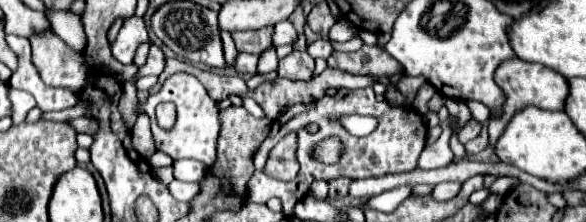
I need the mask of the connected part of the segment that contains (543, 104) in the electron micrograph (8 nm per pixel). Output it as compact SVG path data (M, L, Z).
M511 58L511 60L505 60L503 64L499 64L499 68L495 70L495 82L503 90L505 102L503 102L503 110L499 116L489 116L489 144L491 146L495 146L499 134L503 134L503 130L505 130L505 124L523 106L533 104L543 110L563 110L563 102L567 98L567 80L561 74L557 74L555 70L551 70L543 64L523 62L519 58Z

